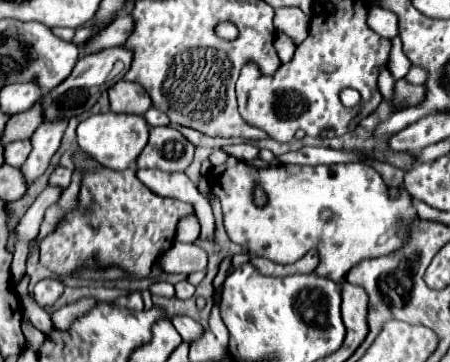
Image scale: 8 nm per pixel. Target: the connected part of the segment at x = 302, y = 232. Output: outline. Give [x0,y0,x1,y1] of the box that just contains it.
[209,157,417,281]

